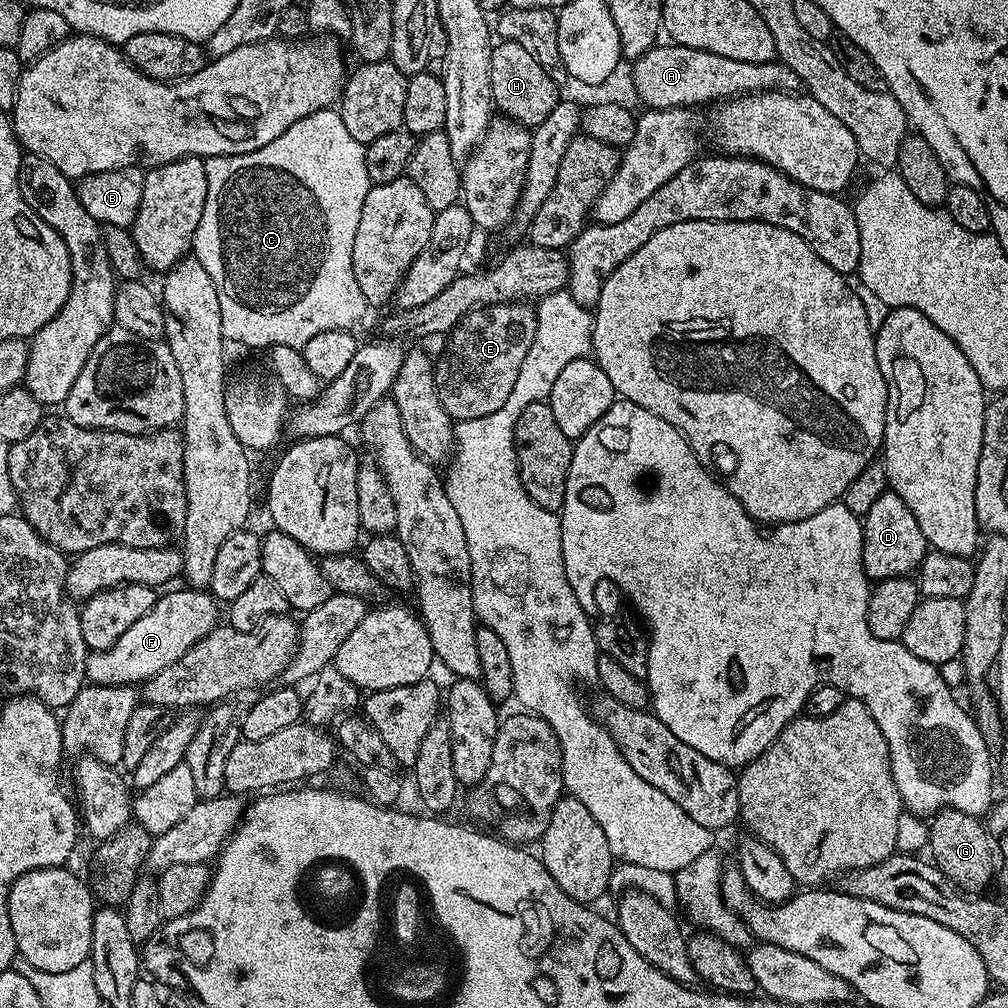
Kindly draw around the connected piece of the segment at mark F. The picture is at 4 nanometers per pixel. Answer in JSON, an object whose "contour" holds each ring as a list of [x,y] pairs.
{"contour":[[[181,587],[181,592],[168,592],[154,602],[154,606],[114,646],[105,652],[89,651],[84,674],[88,684],[131,684],[143,685],[158,670],[166,670],[170,662],[178,662],[190,646],[206,638],[216,627],[217,601],[207,591]]]}

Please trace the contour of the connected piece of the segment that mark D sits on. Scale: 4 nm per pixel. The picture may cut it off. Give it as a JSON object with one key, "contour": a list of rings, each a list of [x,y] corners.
{"contour":[[[891,490],[884,492],[882,498],[878,498],[878,502],[874,502],[874,506],[870,506],[870,510],[867,516],[863,517],[862,523],[864,526],[862,562],[869,581],[879,582],[895,576],[908,576],[919,569],[920,563],[924,561],[925,552],[929,551],[929,546],[922,530],[918,530],[918,518],[914,518],[914,514],[910,514],[910,506],[906,506],[906,502],[902,498],[898,498],[896,492]]]}

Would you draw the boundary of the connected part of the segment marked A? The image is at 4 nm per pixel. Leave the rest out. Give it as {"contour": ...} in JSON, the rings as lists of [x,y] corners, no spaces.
{"contour":[[[660,42],[655,48],[646,50],[631,68],[632,84],[645,109],[692,108],[711,100],[723,102],[737,96],[751,96],[753,92],[795,93],[801,87],[798,74],[777,59],[738,62],[734,58],[722,58],[722,54],[710,54],[706,50],[694,50],[671,42]]]}

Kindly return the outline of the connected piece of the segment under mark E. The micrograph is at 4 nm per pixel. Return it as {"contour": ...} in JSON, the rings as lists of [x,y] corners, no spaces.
{"contour":[[[528,302],[489,304],[463,316],[450,333],[452,356],[437,359],[434,364],[442,410],[456,422],[486,418],[486,414],[502,410],[535,337],[536,309]]]}

